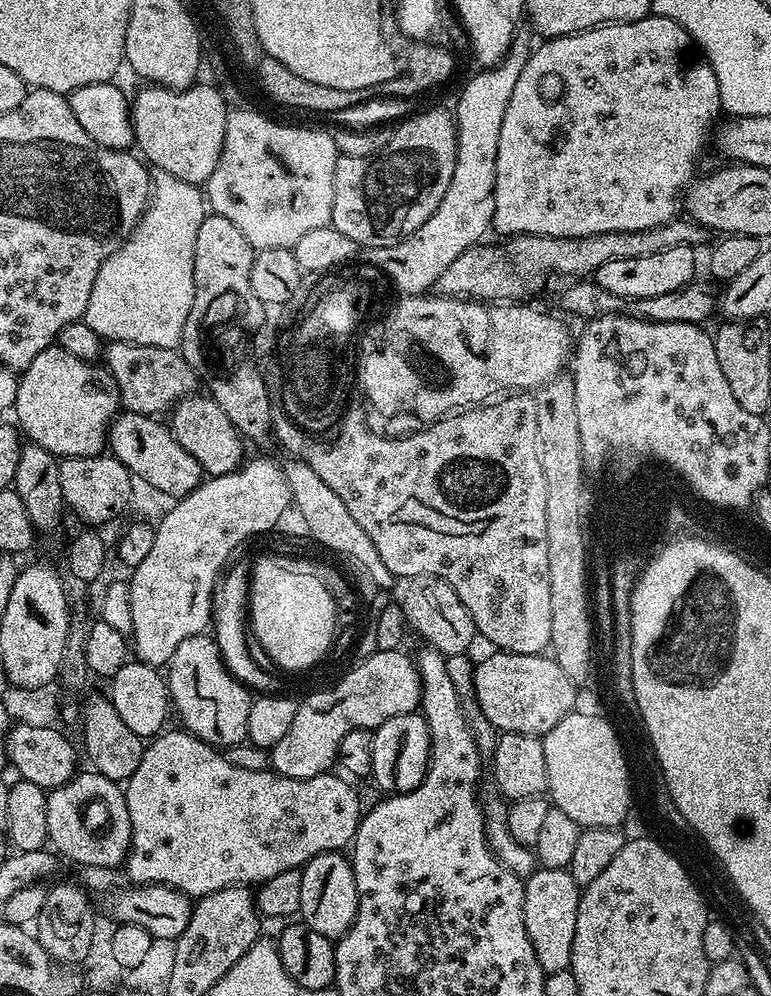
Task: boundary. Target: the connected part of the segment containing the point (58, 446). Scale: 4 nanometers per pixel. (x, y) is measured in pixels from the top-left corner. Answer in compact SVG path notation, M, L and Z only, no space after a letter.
M53 346L42 350L19 373L14 415L20 419L19 427L31 443L50 450L58 458L99 456L105 451L108 429L118 412L118 397L115 387L103 388L96 381L92 368L89 361Z

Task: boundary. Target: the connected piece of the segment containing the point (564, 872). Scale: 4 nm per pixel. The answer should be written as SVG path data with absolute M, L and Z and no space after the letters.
M537 867L531 876L524 880L524 905L522 918L530 946L538 956L538 966L549 972L566 972L572 967L574 950L574 922L578 922L581 885L574 882L567 868Z

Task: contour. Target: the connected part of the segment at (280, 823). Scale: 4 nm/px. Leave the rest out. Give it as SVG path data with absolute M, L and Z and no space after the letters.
M165 730L155 737L145 747L142 754L142 762L138 762L138 770L126 781L124 788L124 801L126 810L130 810L130 826L132 827L132 848L128 852L126 869L133 885L137 884L165 884L171 888L177 888L189 898L199 898L214 894L223 888L236 885L256 886L265 880L274 878L274 874L282 874L282 870L294 870L303 868L310 858L314 858L323 852L340 852L347 849L356 839L356 827L360 825L362 807L360 798L355 790L347 784L349 781L343 775L332 776L331 771L326 771L321 776L315 776L309 780L295 780L279 776L271 770L244 770L230 762L227 755L219 747L206 743L187 730L171 732Z

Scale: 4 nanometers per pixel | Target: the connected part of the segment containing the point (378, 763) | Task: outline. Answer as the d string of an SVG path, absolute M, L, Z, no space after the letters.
M419 711L410 714L398 714L398 718L390 718L382 722L372 733L372 753L374 762L372 763L371 779L376 780L376 784L384 794L399 794L402 792L413 792L428 773L428 759L432 756L430 746L430 730L426 726L426 718Z

